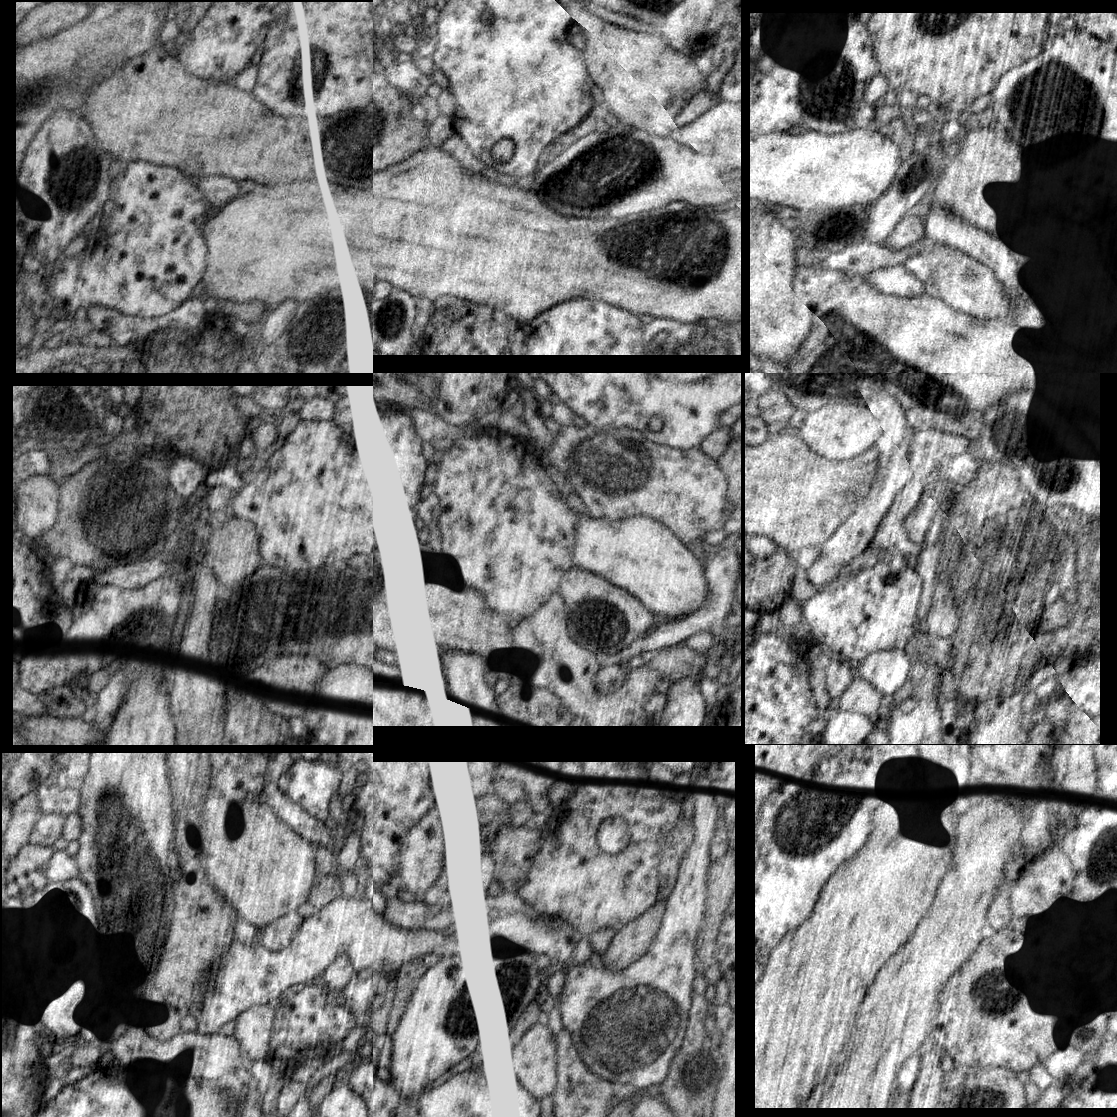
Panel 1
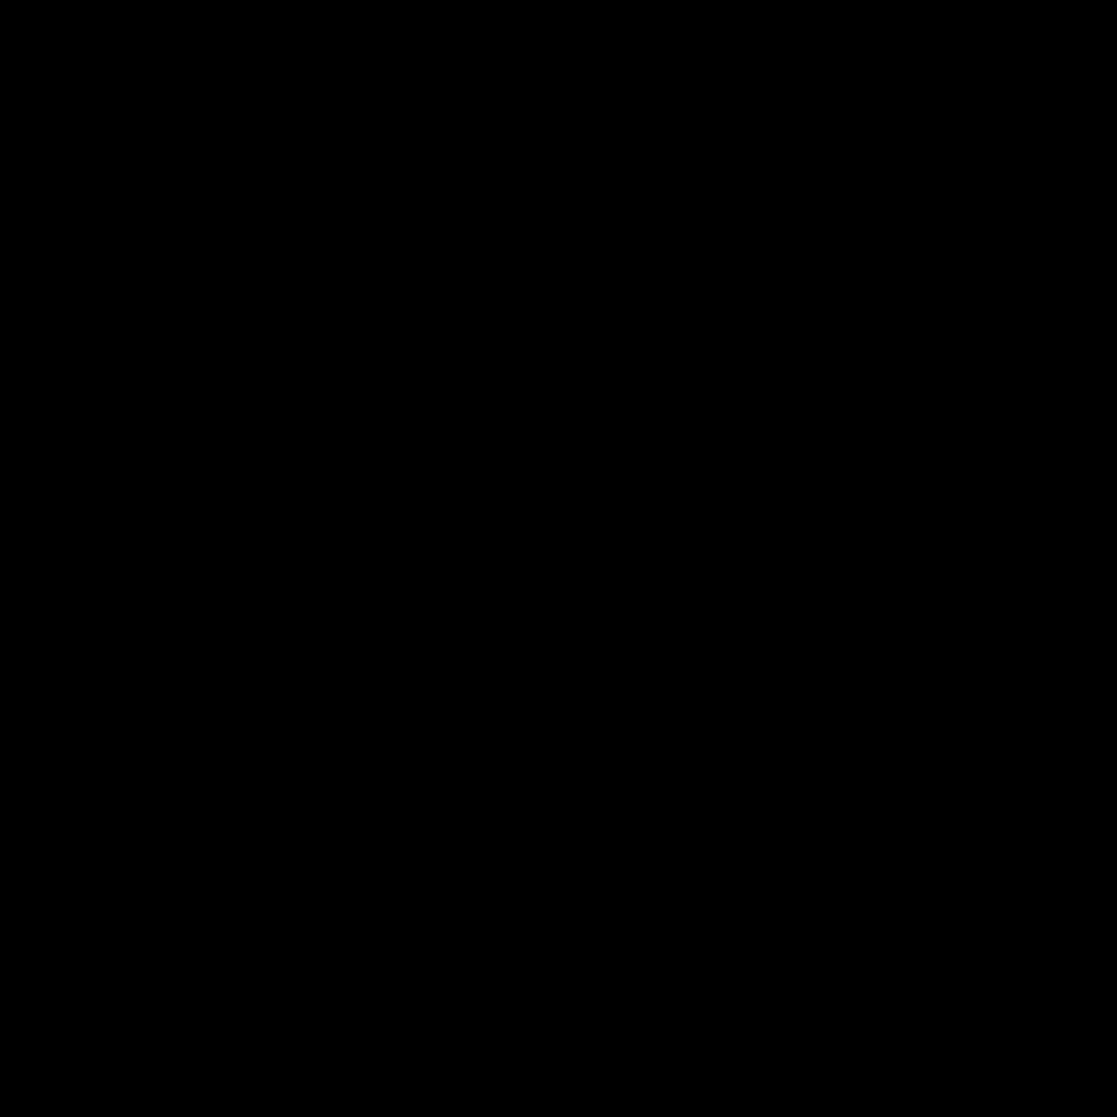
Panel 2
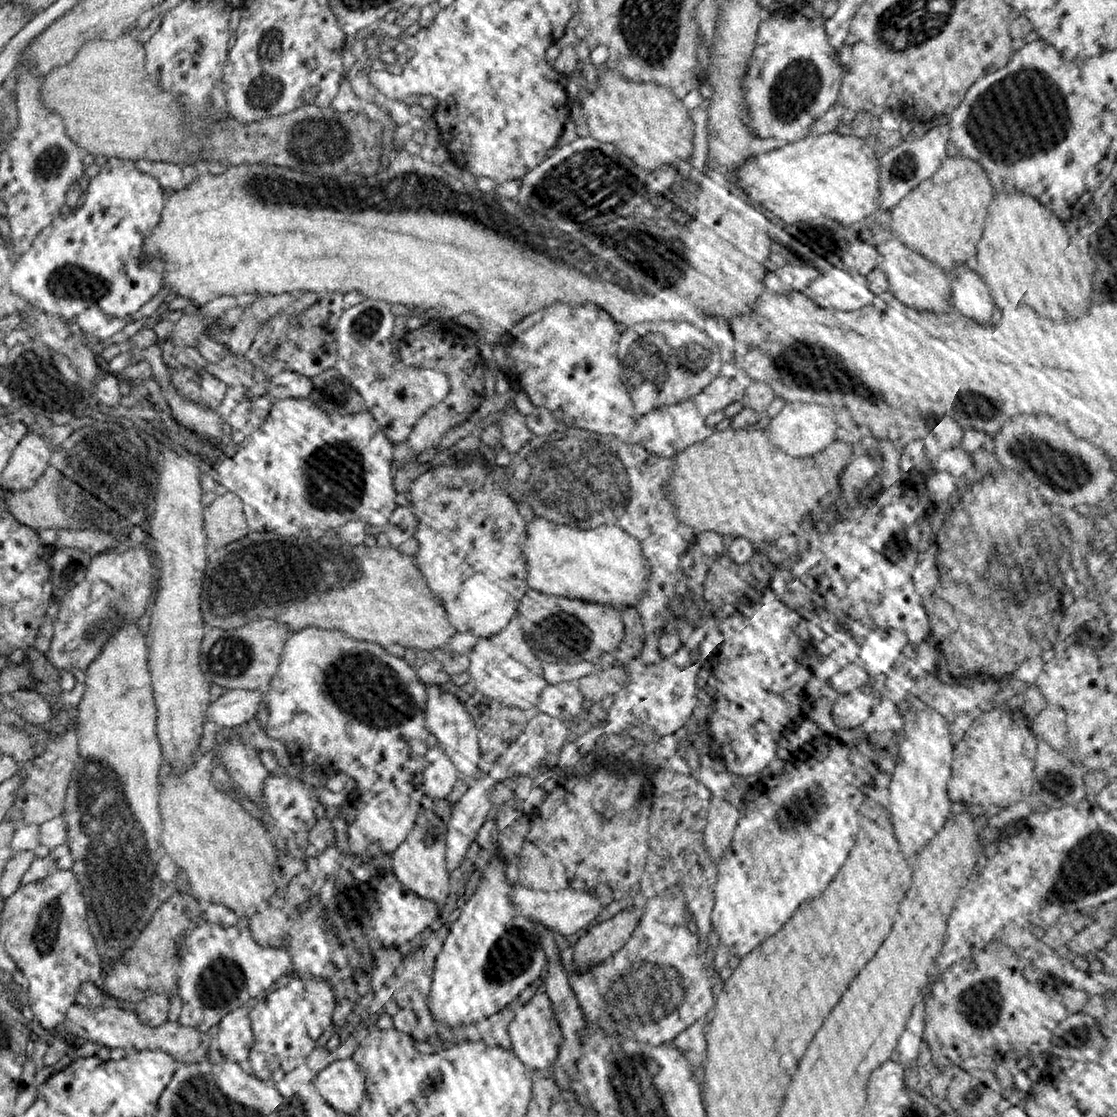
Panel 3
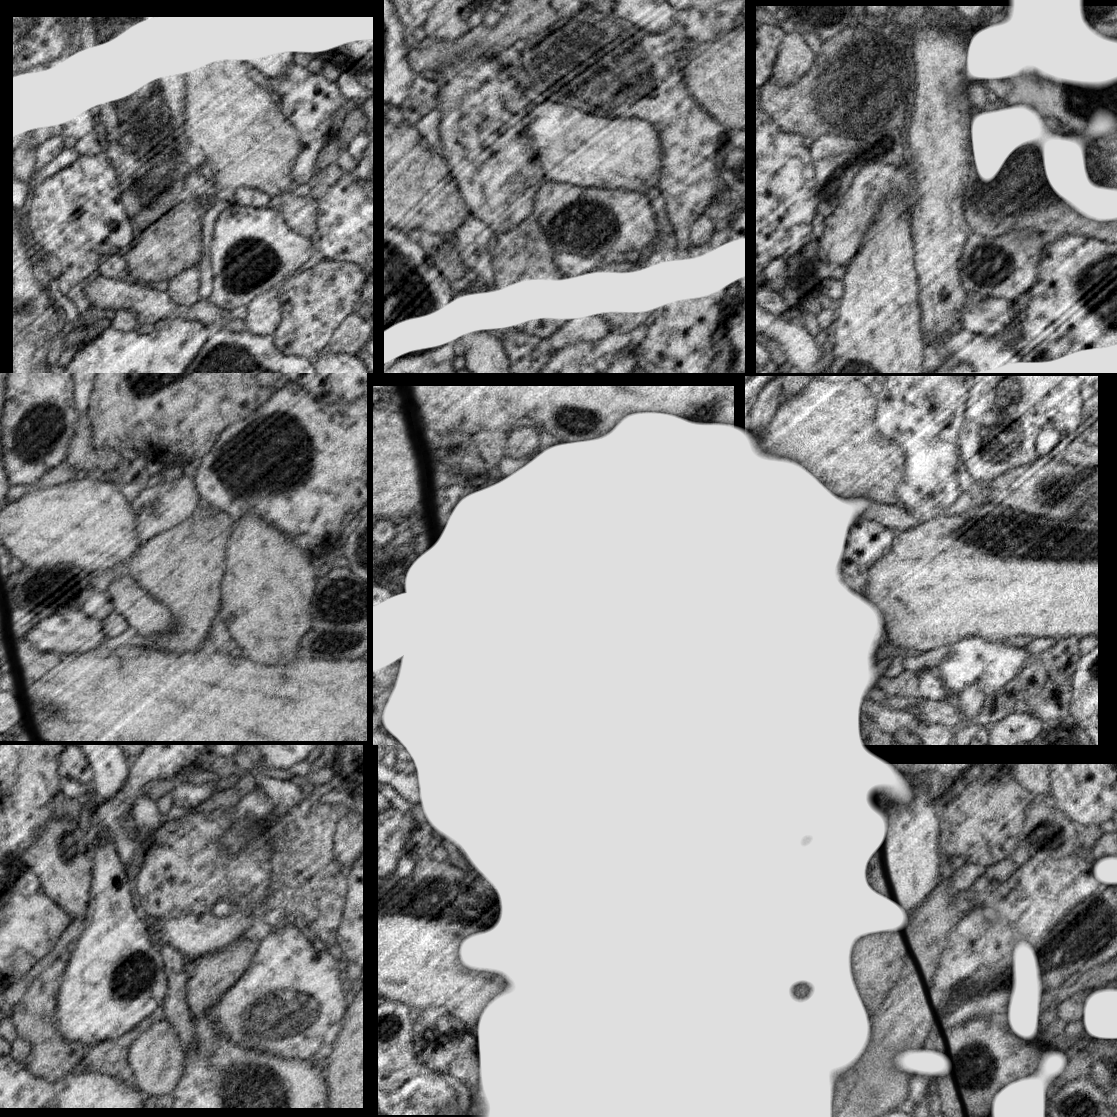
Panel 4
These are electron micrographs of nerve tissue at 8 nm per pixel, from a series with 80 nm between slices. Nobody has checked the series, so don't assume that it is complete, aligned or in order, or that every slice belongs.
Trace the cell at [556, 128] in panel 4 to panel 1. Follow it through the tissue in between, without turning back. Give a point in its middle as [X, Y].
[641, 556]

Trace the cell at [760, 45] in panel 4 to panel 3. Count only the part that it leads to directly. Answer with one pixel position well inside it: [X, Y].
[2, 442]

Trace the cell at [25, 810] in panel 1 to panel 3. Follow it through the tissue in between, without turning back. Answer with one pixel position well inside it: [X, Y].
[1, 841]

